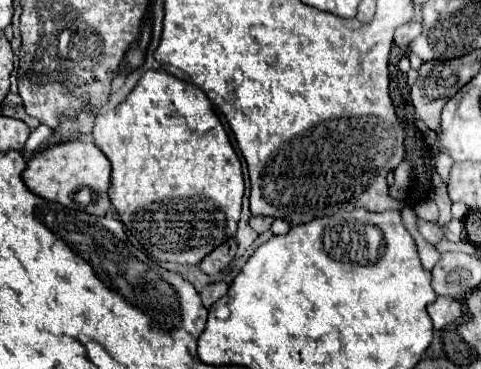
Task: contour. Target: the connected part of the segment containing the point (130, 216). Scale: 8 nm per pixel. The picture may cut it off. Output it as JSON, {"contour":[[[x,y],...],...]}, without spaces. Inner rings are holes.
{"contour":[[[147,71],[147,73],[143,73],[139,83],[135,85],[135,89],[115,109],[111,109],[111,111],[97,117],[95,127],[93,127],[93,143],[111,161],[111,191],[109,191],[109,197],[111,197],[113,207],[119,211],[121,221],[125,223],[125,227],[159,261],[175,261],[175,263],[181,263],[181,265],[197,265],[207,253],[211,253],[213,249],[217,249],[221,243],[225,243],[227,239],[231,239],[235,235],[237,221],[239,221],[239,215],[241,215],[241,199],[243,199],[241,161],[239,161],[235,149],[231,147],[231,141],[229,141],[229,135],[227,135],[225,127],[221,125],[219,117],[215,115],[213,103],[195,85],[191,85],[187,81],[179,81],[179,79],[171,77],[165,71]]]}

